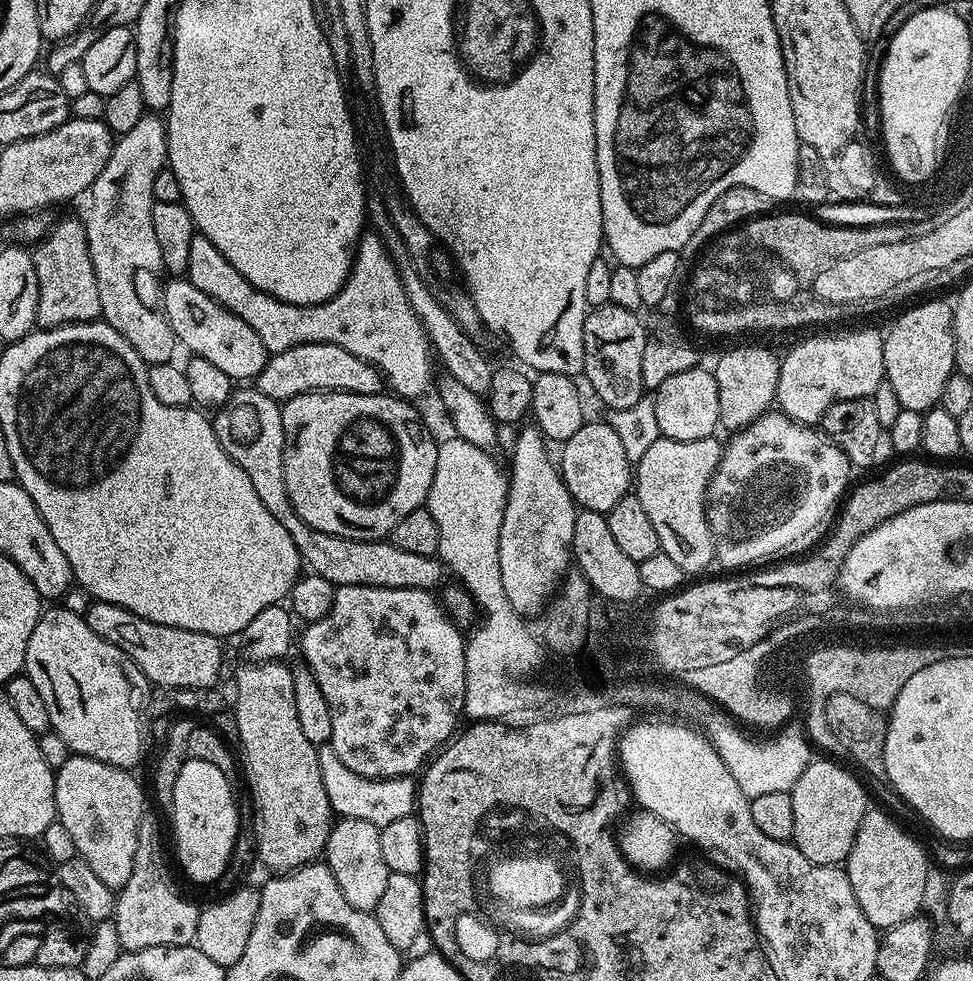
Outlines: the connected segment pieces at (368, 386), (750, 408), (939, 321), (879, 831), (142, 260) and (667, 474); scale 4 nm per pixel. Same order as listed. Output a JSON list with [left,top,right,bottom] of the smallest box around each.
[[254,344,385,402],[714,344,781,429],[884,300,956,414],[846,806,930,930],[83,114,178,364],[634,439,722,574]]

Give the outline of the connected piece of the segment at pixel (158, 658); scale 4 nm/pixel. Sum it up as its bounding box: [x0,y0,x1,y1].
[83,600,224,688]

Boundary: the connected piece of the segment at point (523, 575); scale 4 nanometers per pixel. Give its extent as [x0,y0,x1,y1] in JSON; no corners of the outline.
[498,426,578,618]

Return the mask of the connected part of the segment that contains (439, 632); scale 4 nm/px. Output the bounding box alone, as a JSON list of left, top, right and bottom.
[298,584,466,781]

